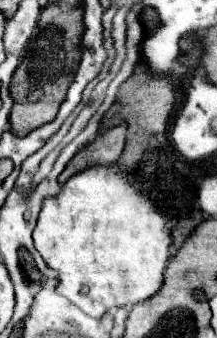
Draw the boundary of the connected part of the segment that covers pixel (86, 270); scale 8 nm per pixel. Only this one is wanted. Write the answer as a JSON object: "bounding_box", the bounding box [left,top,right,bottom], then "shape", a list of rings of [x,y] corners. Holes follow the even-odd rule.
{"bounding_box":[34,164,174,318],"shape":[[[98,164],[98,166],[90,166],[78,174],[74,174],[64,186],[62,186],[62,192],[54,198],[44,198],[44,204],[42,204],[42,212],[38,216],[38,224],[34,228],[34,246],[36,250],[42,254],[44,262],[58,270],[60,272],[60,284],[58,284],[58,294],[62,294],[64,298],[68,298],[72,304],[76,304],[84,314],[88,316],[94,316],[94,318],[100,318],[104,312],[108,312],[110,308],[120,308],[120,306],[130,306],[130,304],[138,304],[138,302],[144,302],[148,300],[150,296],[154,296],[160,288],[162,288],[162,274],[164,274],[164,268],[166,268],[166,260],[170,258],[170,246],[172,246],[172,228],[174,228],[174,222],[164,216],[158,206],[154,204],[154,200],[150,198],[148,192],[140,190],[138,186],[132,186],[126,178],[126,172],[122,170],[120,164]],[[86,286],[88,292],[82,294],[80,288]]]}

